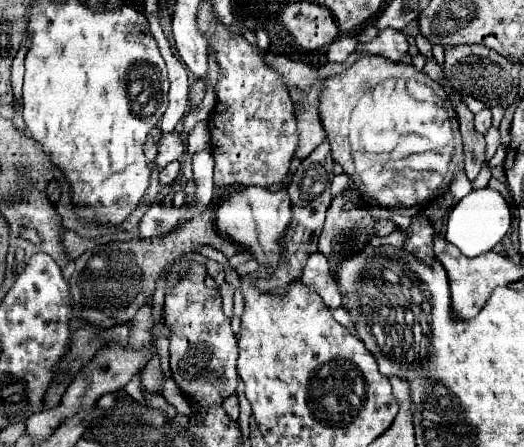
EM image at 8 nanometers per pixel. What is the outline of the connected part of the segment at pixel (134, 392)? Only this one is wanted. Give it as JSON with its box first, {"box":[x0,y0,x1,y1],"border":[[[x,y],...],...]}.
{"box":[124,371,145,405],"border":[[[142,371],[137,373],[132,380],[124,387],[126,393],[136,402],[145,405],[145,400],[141,392],[141,379]]]}

